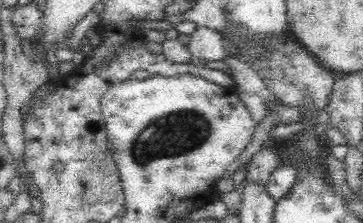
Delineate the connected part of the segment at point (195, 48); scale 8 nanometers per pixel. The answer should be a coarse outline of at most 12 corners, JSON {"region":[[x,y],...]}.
{"region":[[196,27],[187,48],[212,62],[227,55],[223,36]]}

